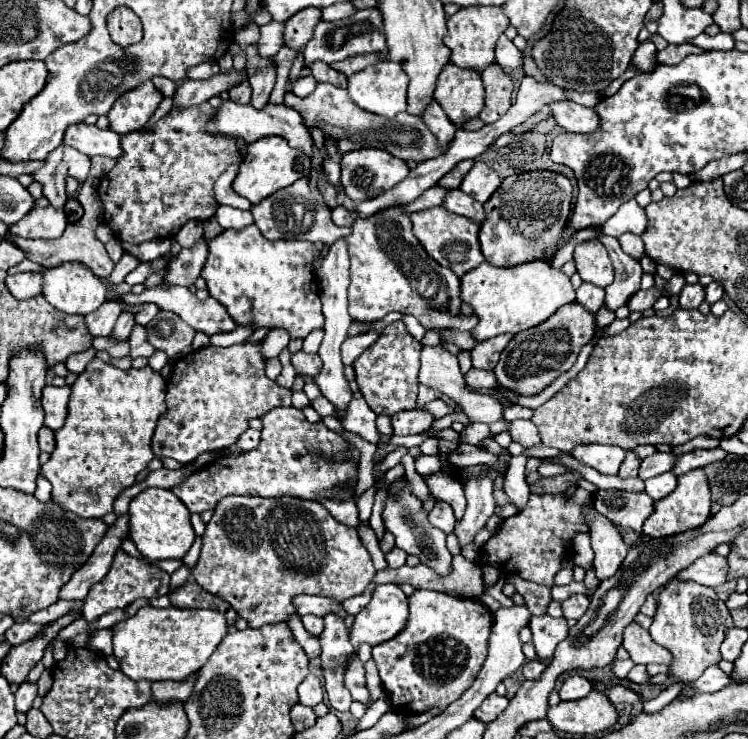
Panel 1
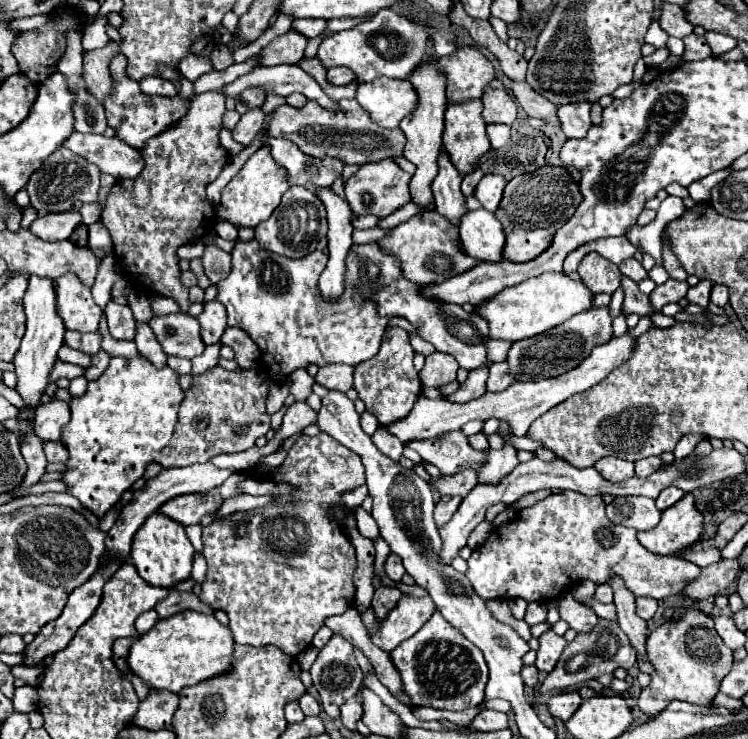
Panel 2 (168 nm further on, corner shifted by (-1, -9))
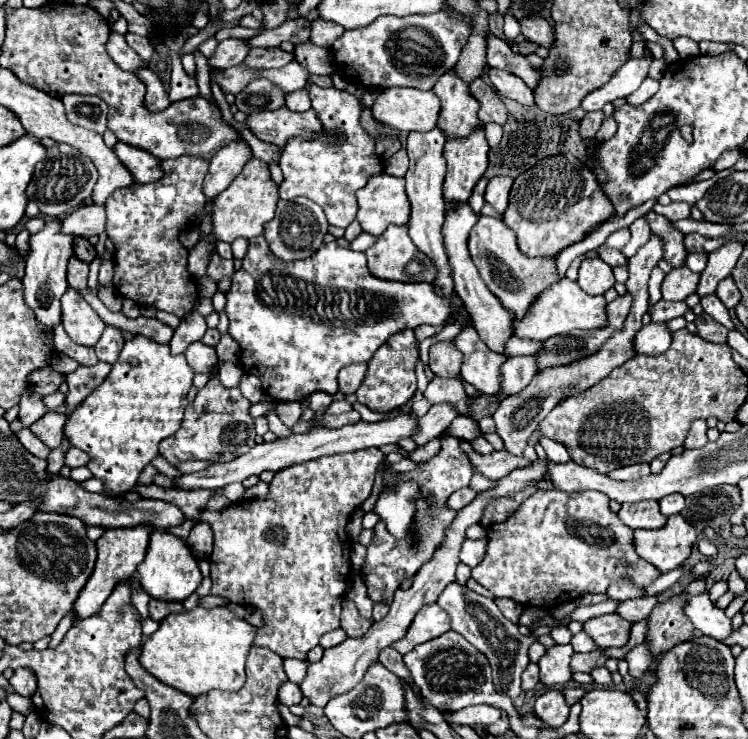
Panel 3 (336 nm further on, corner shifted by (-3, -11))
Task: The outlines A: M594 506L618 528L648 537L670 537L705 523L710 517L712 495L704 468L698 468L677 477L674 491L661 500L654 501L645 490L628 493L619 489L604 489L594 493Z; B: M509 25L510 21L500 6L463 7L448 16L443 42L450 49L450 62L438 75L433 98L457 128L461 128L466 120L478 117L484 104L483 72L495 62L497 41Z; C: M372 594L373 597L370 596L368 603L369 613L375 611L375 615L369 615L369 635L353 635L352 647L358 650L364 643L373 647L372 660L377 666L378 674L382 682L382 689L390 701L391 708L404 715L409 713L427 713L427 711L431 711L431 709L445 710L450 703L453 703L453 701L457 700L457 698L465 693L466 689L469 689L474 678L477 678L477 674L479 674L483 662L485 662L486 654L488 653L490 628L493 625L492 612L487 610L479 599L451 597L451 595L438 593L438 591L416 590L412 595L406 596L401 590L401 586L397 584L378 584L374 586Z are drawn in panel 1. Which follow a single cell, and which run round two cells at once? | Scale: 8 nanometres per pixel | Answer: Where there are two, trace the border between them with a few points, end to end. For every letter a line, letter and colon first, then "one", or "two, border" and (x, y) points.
A: two, border (655, 501), (653, 510), (643, 522), (643, 533)
B: two, border (450, 63), (462, 68), (474, 68), (482, 73)
C: two, border (408, 596), (408, 612), (403, 628), (387, 640), (373, 647)

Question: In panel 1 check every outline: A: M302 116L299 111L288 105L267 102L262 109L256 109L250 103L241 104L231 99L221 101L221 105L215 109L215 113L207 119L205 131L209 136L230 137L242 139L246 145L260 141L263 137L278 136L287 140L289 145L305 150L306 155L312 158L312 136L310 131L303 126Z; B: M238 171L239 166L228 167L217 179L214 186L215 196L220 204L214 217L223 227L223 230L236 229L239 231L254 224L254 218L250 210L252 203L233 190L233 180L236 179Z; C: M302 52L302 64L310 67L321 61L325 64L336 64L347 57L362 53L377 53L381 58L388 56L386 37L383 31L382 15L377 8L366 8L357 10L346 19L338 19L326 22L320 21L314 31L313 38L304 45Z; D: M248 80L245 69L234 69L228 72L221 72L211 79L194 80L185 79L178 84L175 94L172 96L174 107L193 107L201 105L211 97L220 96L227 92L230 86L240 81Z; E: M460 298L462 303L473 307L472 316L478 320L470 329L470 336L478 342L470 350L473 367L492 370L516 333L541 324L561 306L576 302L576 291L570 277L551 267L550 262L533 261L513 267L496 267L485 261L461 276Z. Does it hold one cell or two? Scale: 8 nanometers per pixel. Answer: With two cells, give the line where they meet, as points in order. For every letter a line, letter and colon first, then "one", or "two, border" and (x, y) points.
A: one
B: two, border (220, 205), (228, 204), (249, 210)
C: one
D: one
E: two, border (514, 334), (512, 332), (505, 332), (478, 342)

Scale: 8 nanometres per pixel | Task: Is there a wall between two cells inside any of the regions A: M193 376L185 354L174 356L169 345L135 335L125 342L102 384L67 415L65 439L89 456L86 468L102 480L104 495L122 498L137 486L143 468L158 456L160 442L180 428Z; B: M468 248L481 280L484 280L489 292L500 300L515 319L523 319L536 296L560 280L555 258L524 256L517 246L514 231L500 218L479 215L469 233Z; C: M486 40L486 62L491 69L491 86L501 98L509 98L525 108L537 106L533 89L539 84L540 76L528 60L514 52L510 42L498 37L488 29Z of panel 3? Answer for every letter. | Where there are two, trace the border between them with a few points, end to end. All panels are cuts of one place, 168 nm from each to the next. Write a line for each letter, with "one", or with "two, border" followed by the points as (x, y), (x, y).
A: one
B: one
C: two, border (491, 68), (495, 67), (514, 73), (532, 89)

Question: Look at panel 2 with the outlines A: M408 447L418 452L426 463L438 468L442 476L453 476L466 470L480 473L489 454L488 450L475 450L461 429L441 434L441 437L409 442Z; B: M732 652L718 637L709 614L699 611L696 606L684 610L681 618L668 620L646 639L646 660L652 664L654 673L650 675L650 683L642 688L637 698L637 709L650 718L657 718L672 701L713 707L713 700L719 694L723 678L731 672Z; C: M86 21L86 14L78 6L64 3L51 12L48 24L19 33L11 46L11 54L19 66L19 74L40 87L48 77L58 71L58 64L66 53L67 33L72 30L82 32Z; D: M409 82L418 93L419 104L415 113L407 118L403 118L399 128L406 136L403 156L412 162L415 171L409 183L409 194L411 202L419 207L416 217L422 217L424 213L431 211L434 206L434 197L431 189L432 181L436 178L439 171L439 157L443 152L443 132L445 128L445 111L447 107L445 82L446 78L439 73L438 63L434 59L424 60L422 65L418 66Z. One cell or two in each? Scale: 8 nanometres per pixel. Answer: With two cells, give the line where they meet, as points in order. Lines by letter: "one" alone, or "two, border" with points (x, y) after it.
A: one
B: one
C: one
D: one

